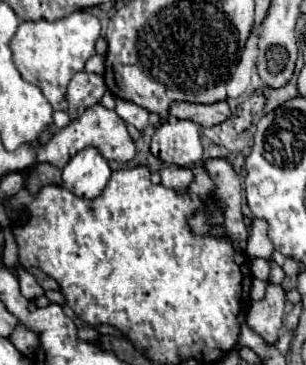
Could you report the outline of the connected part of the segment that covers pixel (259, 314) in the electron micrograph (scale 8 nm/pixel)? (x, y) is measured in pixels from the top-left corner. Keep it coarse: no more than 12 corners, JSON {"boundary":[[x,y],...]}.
{"boundary":[[269,284],[253,302],[247,326],[269,346],[283,326],[285,290]]}

